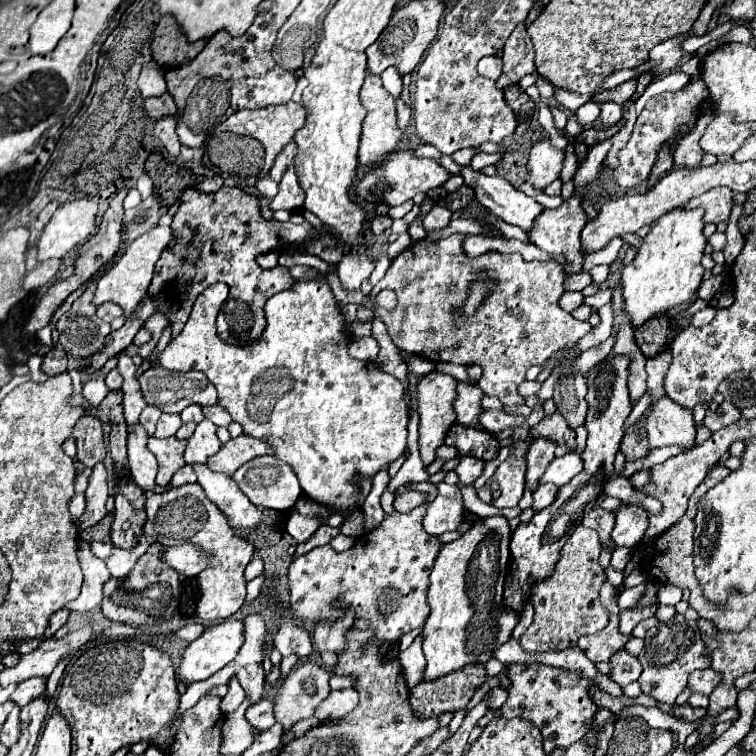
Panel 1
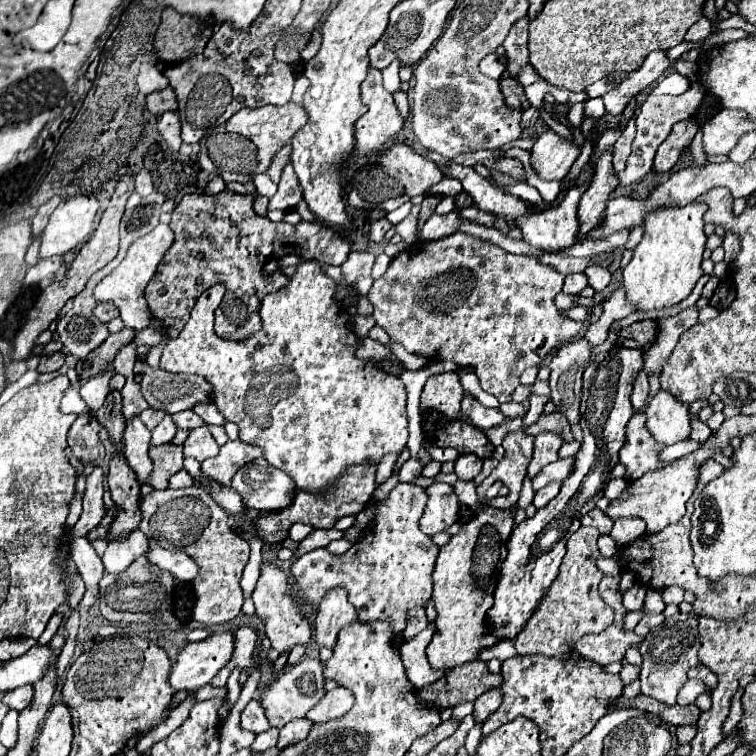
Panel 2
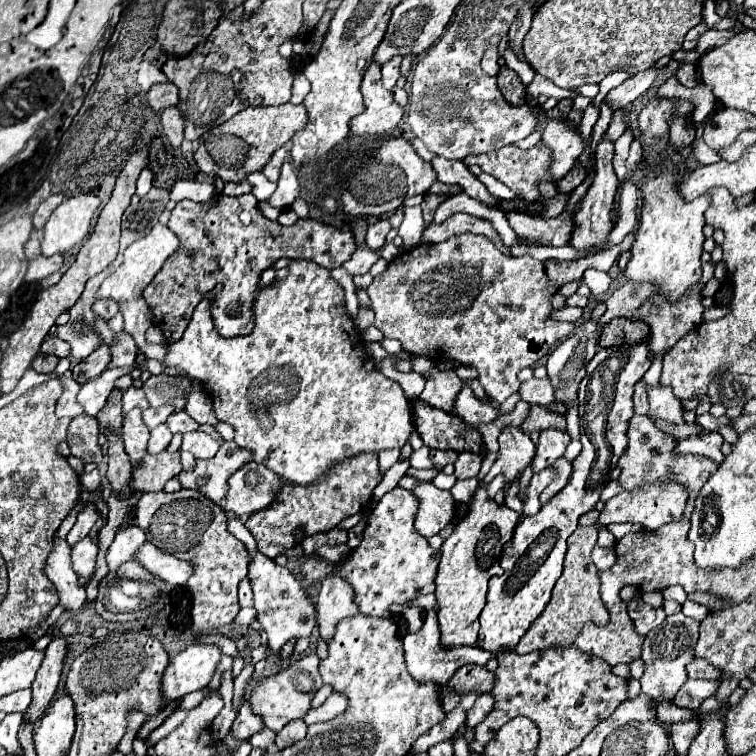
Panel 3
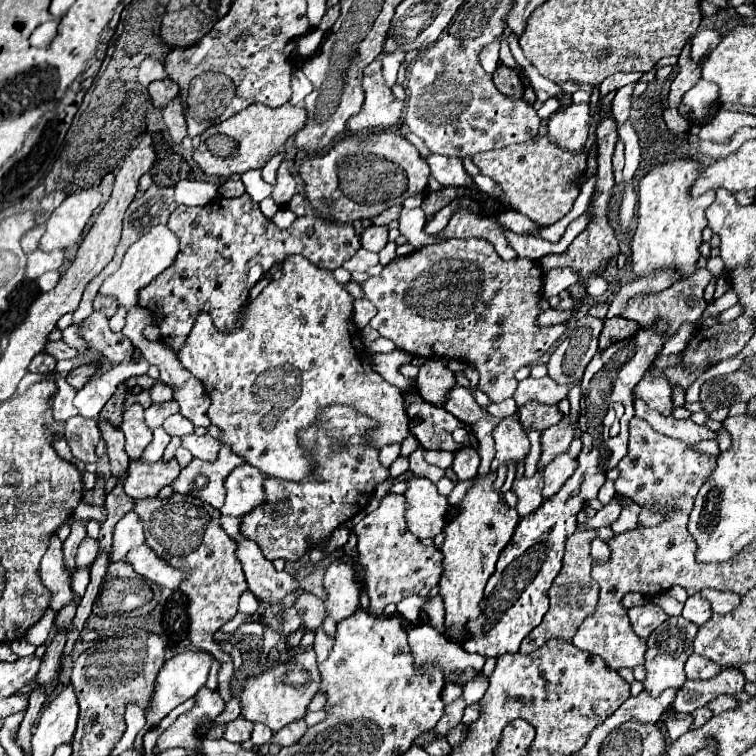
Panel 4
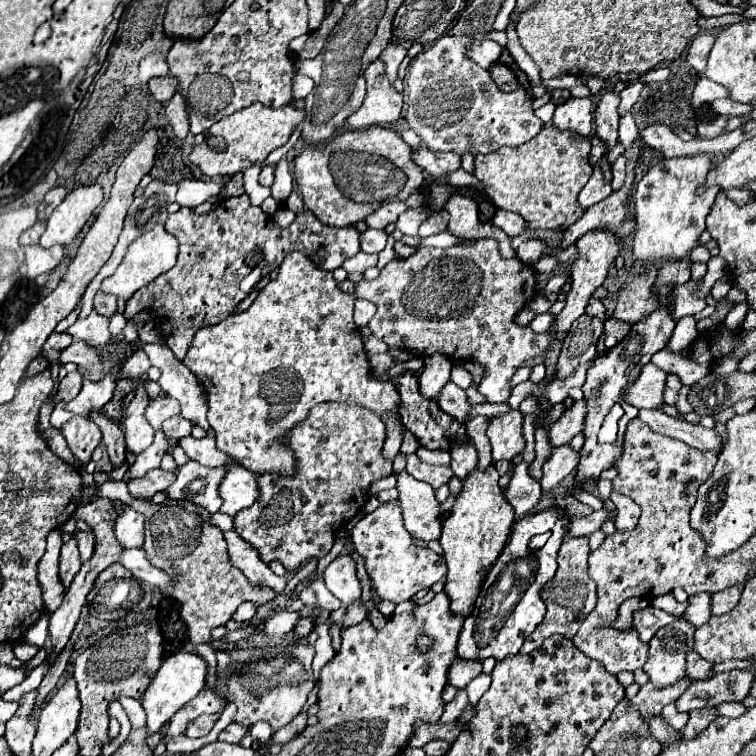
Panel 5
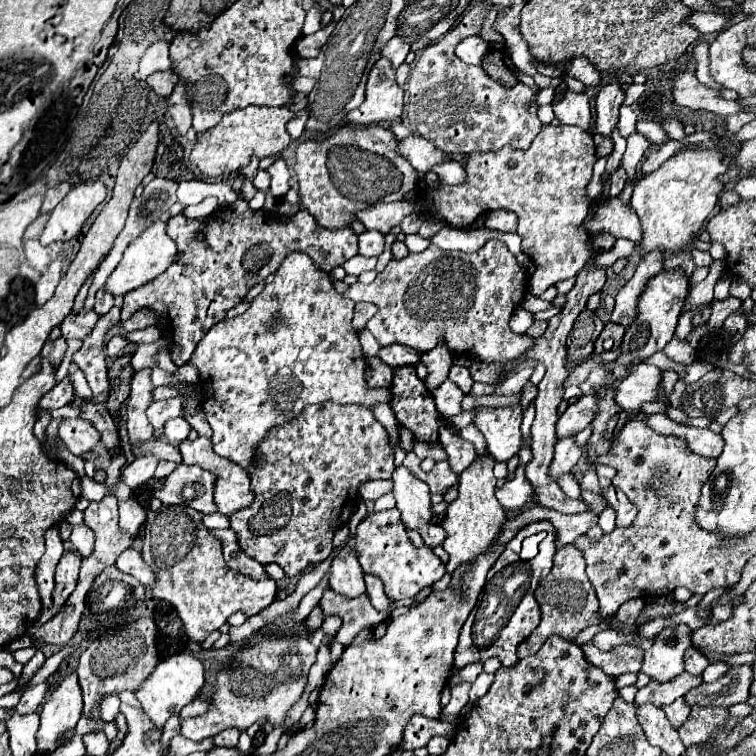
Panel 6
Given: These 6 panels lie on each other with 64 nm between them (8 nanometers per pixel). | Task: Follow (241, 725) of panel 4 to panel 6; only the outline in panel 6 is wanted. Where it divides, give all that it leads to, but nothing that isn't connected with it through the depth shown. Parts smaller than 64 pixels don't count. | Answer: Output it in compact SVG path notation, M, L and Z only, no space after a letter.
M222 730L222 734L214 736L214 746L236 746L238 744L238 736L240 736L240 730Z

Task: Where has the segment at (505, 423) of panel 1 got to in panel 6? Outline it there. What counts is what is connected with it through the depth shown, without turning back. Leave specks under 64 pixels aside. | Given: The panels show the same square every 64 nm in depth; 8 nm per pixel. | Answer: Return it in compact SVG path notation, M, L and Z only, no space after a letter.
M446 380L442 382L434 392L434 402L436 402L436 408L442 416L450 418L450 416L456 416L462 412L462 398L464 398L464 392L452 382L452 380Z

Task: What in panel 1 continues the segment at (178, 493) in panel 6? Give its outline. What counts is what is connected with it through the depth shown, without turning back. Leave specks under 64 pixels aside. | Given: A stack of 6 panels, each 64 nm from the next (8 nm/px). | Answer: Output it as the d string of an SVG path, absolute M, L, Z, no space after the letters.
M240 434L238 438L228 440L222 444L218 454L208 458L208 468L214 472L224 472L224 474L234 474L244 462L262 456L262 454L272 454L270 446L262 442L262 438L246 438L246 434Z

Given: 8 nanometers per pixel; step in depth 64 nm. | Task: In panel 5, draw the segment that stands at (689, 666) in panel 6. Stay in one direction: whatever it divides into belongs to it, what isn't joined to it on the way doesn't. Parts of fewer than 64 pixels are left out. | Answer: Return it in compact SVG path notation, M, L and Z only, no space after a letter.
M690 652L686 658L686 676L692 680L706 680L712 676L712 662L706 662L700 654Z

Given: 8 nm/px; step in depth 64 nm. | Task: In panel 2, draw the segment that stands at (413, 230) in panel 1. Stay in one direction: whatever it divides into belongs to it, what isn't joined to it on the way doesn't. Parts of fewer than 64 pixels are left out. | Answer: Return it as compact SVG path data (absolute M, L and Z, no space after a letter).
M426 196L426 198L424 198L424 202L422 202L422 208L420 208L420 214L418 217L417 228L419 232L426 220L428 220L428 216L434 212L436 204L438 204L438 198L434 198L434 196Z

